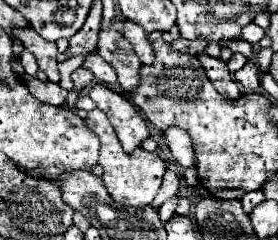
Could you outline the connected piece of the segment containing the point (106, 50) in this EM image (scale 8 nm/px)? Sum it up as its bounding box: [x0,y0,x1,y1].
[98,25,142,91]

